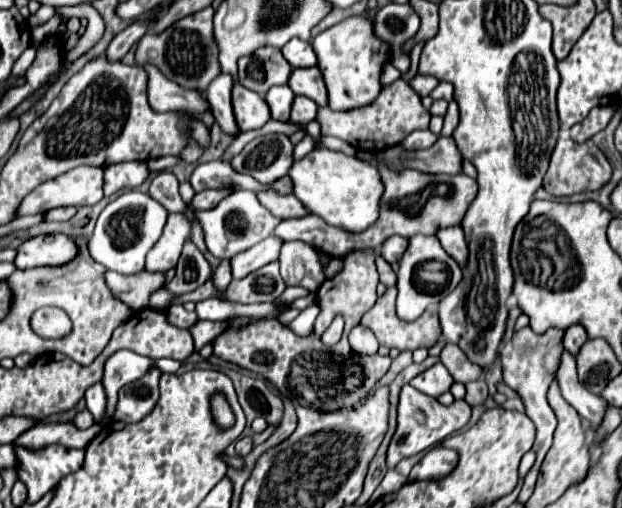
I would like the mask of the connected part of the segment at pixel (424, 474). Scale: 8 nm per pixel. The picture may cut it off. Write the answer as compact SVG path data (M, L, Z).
M433 446L419 464L409 474L409 482L415 480L429 480L429 478L441 478L449 474L457 464L457 452L445 446Z

